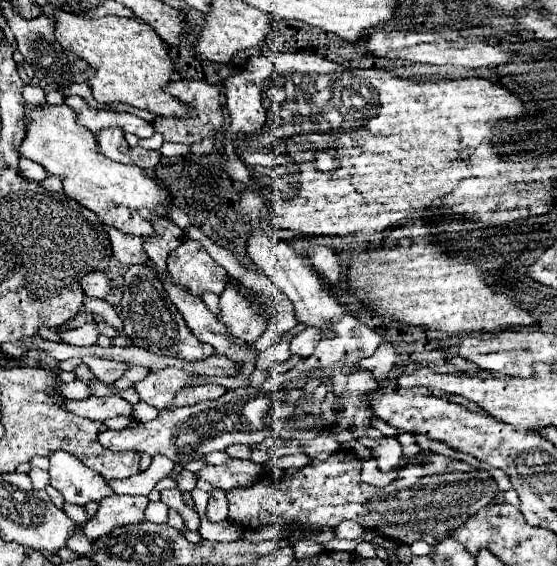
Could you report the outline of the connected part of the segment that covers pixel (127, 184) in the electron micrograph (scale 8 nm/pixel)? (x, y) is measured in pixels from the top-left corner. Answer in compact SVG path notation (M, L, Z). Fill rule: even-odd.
M25 103L25 113L27 137L19 147L19 155L43 165L51 175L61 177L63 191L97 213L105 225L129 235L151 237L155 235L151 217L169 219L173 197L167 185L159 177L149 177L141 167L115 163L103 157L97 147L97 137L77 123L77 113L69 105L29 107Z

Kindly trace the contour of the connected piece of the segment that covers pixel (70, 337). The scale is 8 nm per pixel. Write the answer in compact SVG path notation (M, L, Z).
M89 323L71 331L61 331L59 335L65 343L71 343L71 345L95 345L99 331L97 331L97 323Z

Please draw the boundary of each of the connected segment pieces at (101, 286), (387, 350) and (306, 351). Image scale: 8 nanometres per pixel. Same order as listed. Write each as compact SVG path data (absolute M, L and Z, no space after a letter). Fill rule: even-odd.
M101 271L85 275L83 281L81 281L81 287L83 287L85 295L89 295L93 299L105 299L107 293L113 289L111 279L105 273L101 273Z
M385 339L385 341L381 341L377 353L371 355L371 357L367 357L367 359L363 359L357 367L359 367L359 369L365 369L365 371L369 371L369 373L373 373L373 377L375 377L377 381L383 381L383 379L389 375L389 371L395 367L395 361L397 361L395 347L393 347L393 343L389 343L389 341Z
M307 327L297 337L291 339L291 355L309 357L313 349L319 345L323 337L331 337L331 329L319 329L319 327Z

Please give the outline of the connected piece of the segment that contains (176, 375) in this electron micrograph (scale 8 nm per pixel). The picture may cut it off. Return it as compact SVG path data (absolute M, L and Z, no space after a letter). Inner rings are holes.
M167 367L161 371L151 371L143 381L135 383L133 387L139 391L141 399L149 405L153 405L157 411L169 407L175 399L175 393L179 389L187 387L191 379L199 377L197 373L189 373L187 369L179 367Z

